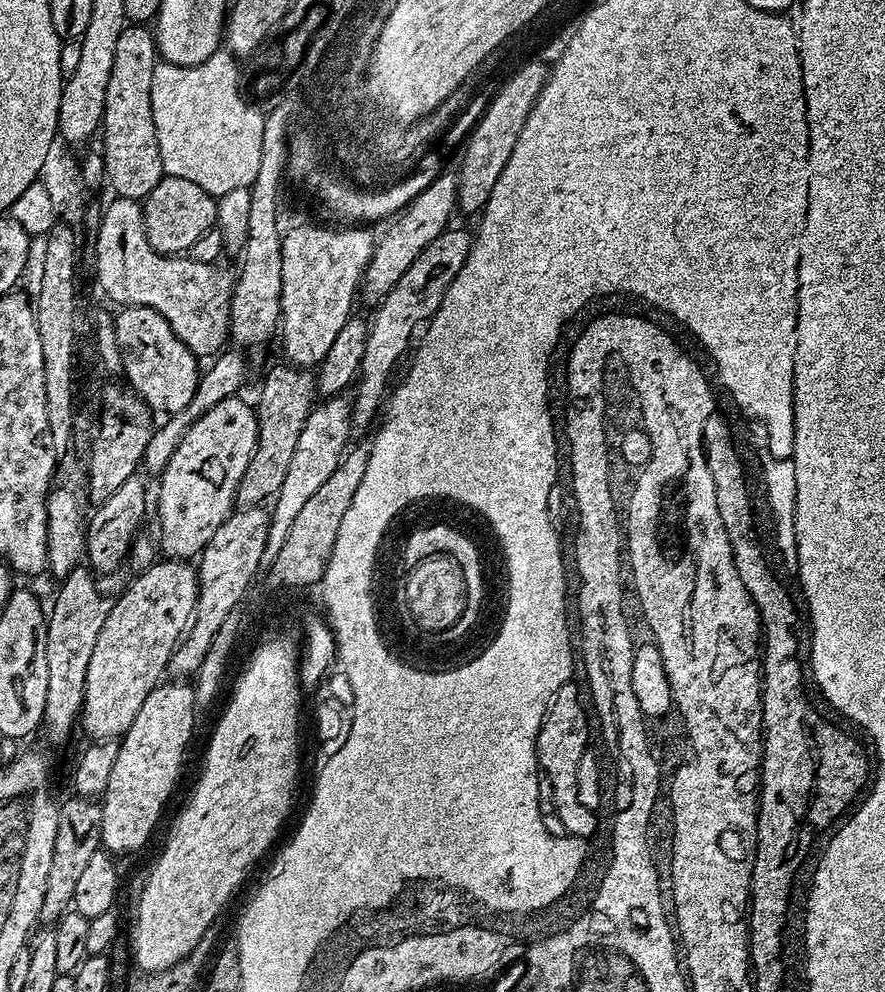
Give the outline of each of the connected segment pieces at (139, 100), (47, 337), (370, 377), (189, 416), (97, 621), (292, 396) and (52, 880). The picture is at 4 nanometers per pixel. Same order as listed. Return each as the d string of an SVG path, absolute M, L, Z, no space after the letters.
M125 26L118 38L118 47L114 49L110 86L106 86L102 172L107 187L112 187L117 197L126 200L143 201L165 176L151 113L150 82L157 61L155 35L144 26Z
M57 222L53 228L43 237L44 257L40 260L40 285L36 288L36 300L34 296L34 311L36 314L36 325L38 326L38 338L42 342L42 378L46 385L46 426L52 435L52 450L57 454L64 454L69 451L72 444L72 430L76 426L76 372L72 367L76 364L76 236L72 228L63 222Z
M455 226L445 228L442 234L438 234L438 238L434 238L434 242L430 242L426 246L426 250L422 250L422 254L418 254L418 258L414 258L414 262L410 262L406 274L402 274L402 278L395 283L394 287L387 292L375 307L373 311L375 312L374 318L371 317L369 321L366 348L364 348L360 369L360 382L362 380L362 384L357 388L356 398L353 397L351 403L352 426L355 431L359 432L359 430L366 429L375 418L379 406L381 409L388 392L388 382L392 370L407 350L412 335L416 331L419 333L422 326L427 325L428 321L431 320L432 315L438 310L438 306L442 306L442 298L446 298L446 290L450 290L450 282L454 282L454 278L458 278L458 270L462 270L462 266L470 254L473 239L473 233L471 231L467 232L464 228L455 228Z
M221 351L209 363L213 364L208 369L206 367L203 369L200 381L196 383L194 398L190 398L190 403L187 406L182 406L182 410L171 413L165 419L168 421L161 428L159 425L153 431L150 442L146 442L146 454L142 468L149 477L158 478L163 474L166 470L166 462L170 462L170 458L174 454L174 450L178 448L178 442L182 440L186 430L190 430L190 426L194 422L198 422L198 418L202 418L202 414L206 414L206 410L210 410L210 406L218 406L218 402L237 395L241 391L239 388L244 384L244 360L238 353L228 351Z
M84 564L76 565L71 571L67 573L63 580L61 581L62 586L59 588L54 602L47 609L46 619L48 625L46 626L46 706L44 707L44 718L42 721L42 732L48 735L48 740L52 744L64 744L72 736L72 727L77 727L78 717L84 706L84 691L86 690L86 666L90 666L90 658L94 654L94 645L98 642L98 634L102 634L102 625L106 623L106 618L110 610L113 608L115 601L110 595L109 597L102 594L95 582L97 579L95 575L91 572L91 569Z
M280 362L277 368L272 368L265 374L264 381L260 384L260 397L254 400L258 422L256 449L250 458L250 466L246 466L246 474L242 474L242 482L238 482L237 509L254 508L263 505L263 500L268 502L276 496L285 481L289 463L297 449L298 436L306 424L307 416L312 412L317 396L316 377L307 368Z
M69 795L69 800L59 805L58 834L54 838L54 854L50 858L50 874L46 877L46 894L42 898L40 920L55 922L69 911L74 898L74 886L85 872L90 857L101 851L102 810L95 799Z

